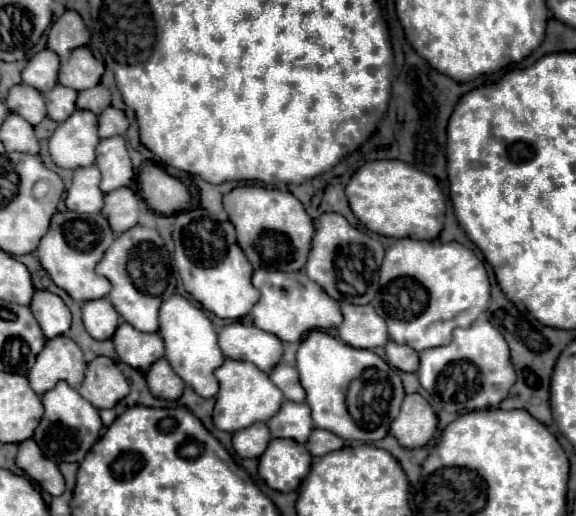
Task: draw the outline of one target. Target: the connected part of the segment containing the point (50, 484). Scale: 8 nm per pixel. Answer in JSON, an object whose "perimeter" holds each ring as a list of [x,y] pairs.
{"perimeter":[[[27,439],[19,445],[17,467],[23,469],[33,481],[39,483],[39,487],[43,491],[47,491],[53,497],[61,495],[65,491],[65,481],[63,481],[59,467],[39,451],[39,447],[33,439]]]}

